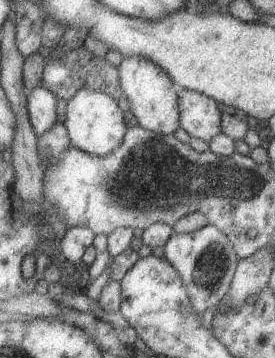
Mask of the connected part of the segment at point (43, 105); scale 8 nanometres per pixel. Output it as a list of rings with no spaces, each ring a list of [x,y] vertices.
[[[41,85],[29,92],[28,111],[37,136],[44,135],[58,123],[57,101],[59,98]]]

